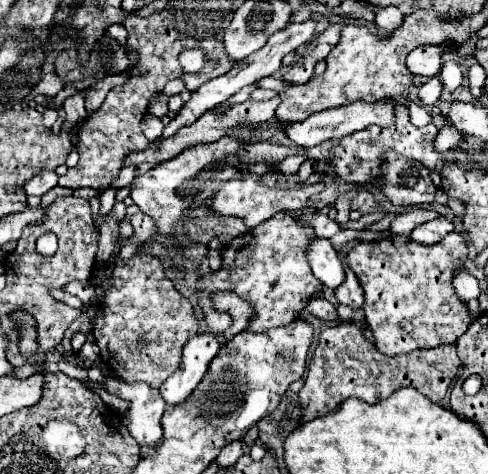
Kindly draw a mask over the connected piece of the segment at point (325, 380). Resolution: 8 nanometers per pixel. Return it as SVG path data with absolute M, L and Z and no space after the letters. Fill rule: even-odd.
M338 322L320 334L318 346L314 350L314 356L312 356L308 372L306 372L304 386L298 392L298 400L300 400L298 424L306 424L318 416L324 416L324 414L336 410L336 406L340 402L344 402L346 398L360 398L364 402L376 402L380 398L388 398L392 392L396 392L402 386L416 388L432 402L440 402L446 396L450 382L458 376L458 368L460 368L460 358L456 356L454 344L444 344L444 346L436 346L430 350L414 350L410 354L400 354L400 356L386 356L374 344L370 344L368 340L362 338L362 332L360 332L362 324L364 322L354 322L354 324Z

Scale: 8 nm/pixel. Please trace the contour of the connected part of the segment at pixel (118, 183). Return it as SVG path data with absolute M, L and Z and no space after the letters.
M128 166L128 168L120 170L120 174L118 174L116 180L112 180L112 186L124 188L124 186L128 186L128 184L134 180L134 176L136 176L136 168L134 168L134 166Z

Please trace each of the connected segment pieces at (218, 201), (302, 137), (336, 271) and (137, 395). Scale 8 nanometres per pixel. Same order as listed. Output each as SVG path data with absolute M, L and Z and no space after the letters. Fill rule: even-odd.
M248 174L240 180L230 180L228 184L224 184L224 188L220 188L220 192L216 192L214 202L212 202L212 210L216 214L224 214L224 216L238 216L244 218L246 226L252 230L256 228L260 222L268 220L270 216L274 216L276 212L300 212L306 208L306 202L312 194L318 194L324 190L324 182L316 182L310 186L266 186L258 174Z
M358 100L358 102L348 104L348 106L336 106L336 108L328 108L328 110L322 110L322 112L314 112L304 122L288 124L286 134L294 144L298 144L302 148L312 148L312 146L316 146L324 140L330 140L330 138L334 140L334 138L350 136L352 132L364 130L370 124L378 124L378 126L396 124L396 104L394 104L394 100L376 100L376 102Z
M314 236L306 248L306 260L312 268L312 274L328 288L336 288L344 280L344 268L338 260L338 252L334 250L328 238Z
M106 378L106 388L110 394L128 398L130 410L122 416L122 420L124 420L124 426L132 432L132 438L140 446L158 444L162 440L160 418L166 406L160 392L156 388L150 388L144 382L126 384L116 378Z

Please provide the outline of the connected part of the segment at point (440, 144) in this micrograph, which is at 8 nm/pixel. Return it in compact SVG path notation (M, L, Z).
M444 126L444 128L440 128L440 132L438 132L436 148L440 148L440 150L444 150L444 148L454 148L456 144L464 142L465 138L466 136L460 134L453 126Z

